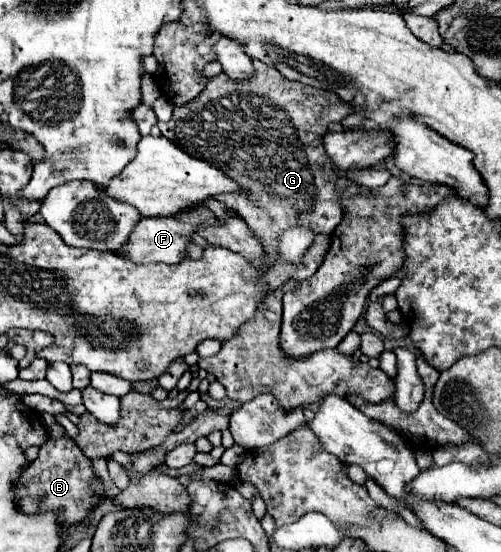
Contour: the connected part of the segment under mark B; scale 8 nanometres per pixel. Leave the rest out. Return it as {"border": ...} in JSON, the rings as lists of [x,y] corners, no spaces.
{"border":[[[58,438],[48,440],[40,446],[40,456],[24,468],[24,474],[18,482],[18,500],[24,502],[26,508],[22,508],[24,514],[38,514],[38,512],[58,512],[60,522],[64,528],[82,522],[92,508],[100,502],[100,498],[92,492],[90,480],[96,478],[92,470],[92,462],[82,454],[82,450],[76,446],[70,438]]]}

